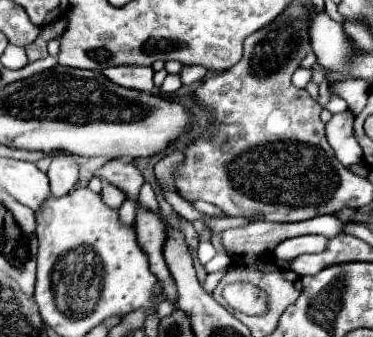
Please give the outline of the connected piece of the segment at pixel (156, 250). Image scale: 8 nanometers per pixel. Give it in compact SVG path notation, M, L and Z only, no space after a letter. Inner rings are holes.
M138 205L134 229L136 229L138 245L148 255L150 271L158 277L162 291L168 295L168 299L176 301L176 285L174 285L172 275L170 275L170 271L164 263L164 257L162 257L162 245L166 240L166 226L160 221L160 215L142 207L142 205Z

